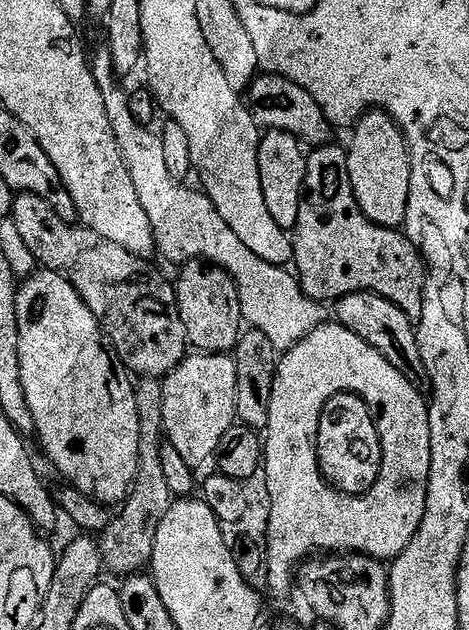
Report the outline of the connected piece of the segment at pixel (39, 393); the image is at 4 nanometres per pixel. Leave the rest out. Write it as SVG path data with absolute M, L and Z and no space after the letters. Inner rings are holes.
M44 267L20 282L16 307L21 383L46 455L72 488L106 507L124 502L138 474L138 394L115 364L101 325L72 283Z

